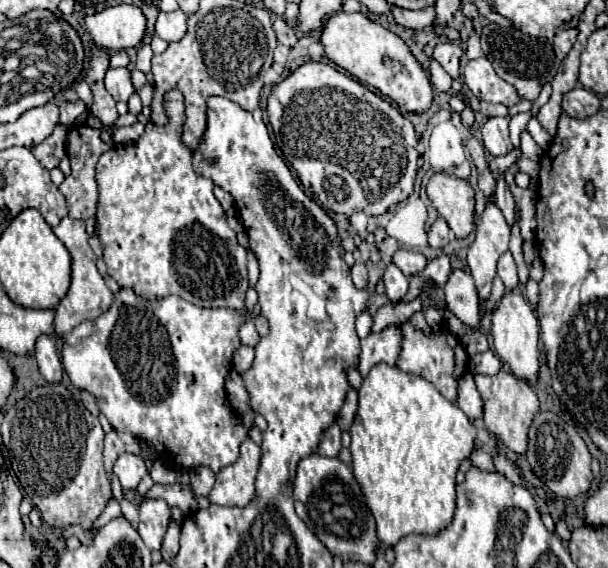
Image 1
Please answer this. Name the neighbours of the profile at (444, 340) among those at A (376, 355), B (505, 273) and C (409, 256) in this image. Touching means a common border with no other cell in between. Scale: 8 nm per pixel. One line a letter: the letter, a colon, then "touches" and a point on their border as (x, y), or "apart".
A: touches (399, 344)
B: apart
C: apart

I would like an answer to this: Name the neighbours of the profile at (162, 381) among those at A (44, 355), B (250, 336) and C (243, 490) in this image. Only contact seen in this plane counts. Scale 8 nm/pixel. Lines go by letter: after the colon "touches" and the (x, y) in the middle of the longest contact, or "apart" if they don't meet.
A: touches (60, 359)
B: touches (237, 332)
C: touches (237, 458)

